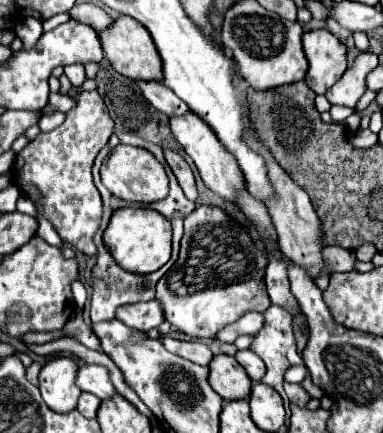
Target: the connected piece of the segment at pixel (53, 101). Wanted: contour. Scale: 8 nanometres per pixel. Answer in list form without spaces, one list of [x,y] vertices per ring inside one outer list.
[[[51,92],[51,94],[49,94],[49,102],[47,102],[47,106],[51,106],[51,108],[57,110],[57,112],[67,112],[67,110],[71,110],[71,108],[75,106],[75,102],[73,102],[69,96]]]

